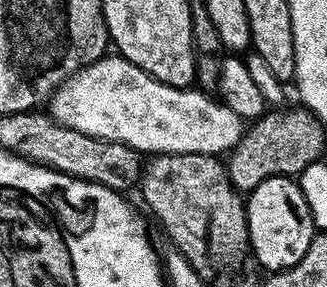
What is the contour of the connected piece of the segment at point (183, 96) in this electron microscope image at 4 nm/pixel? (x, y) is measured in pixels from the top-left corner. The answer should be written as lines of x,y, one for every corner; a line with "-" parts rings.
103,56
97,62
93,62
90,66
83,66
77,74
68,79
63,86
60,86
51,97
48,103
48,113
54,121
64,124
68,128
72,128
76,132
84,132
84,136
96,136
103,138
109,142
122,142
125,146
130,146
133,150
137,150
146,156
155,154
213,154
215,156
225,155
234,149
244,137
244,120
236,112
232,112
232,108
228,108
225,102
217,97
211,96
209,93
203,92
198,88
183,88
180,86
166,86
160,80
156,80
148,72
144,72
140,68
136,68
136,64
132,64
128,59
121,56

